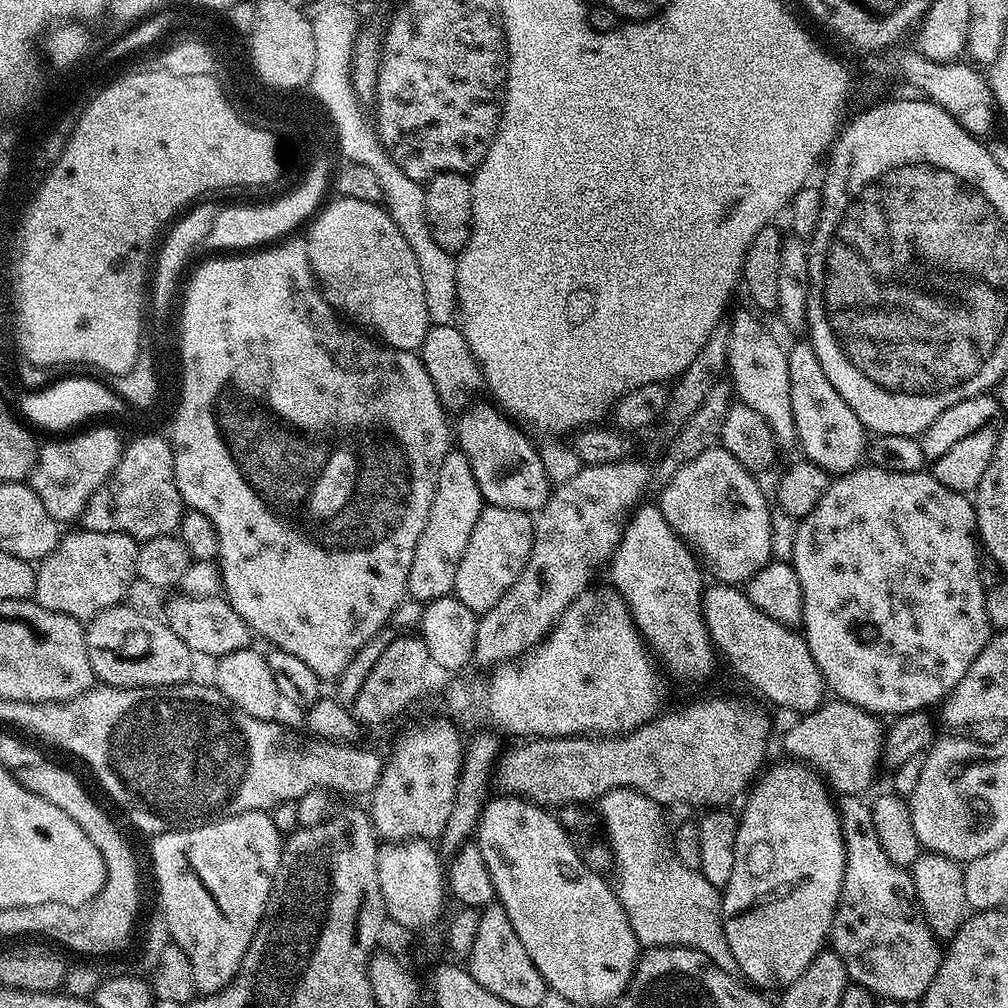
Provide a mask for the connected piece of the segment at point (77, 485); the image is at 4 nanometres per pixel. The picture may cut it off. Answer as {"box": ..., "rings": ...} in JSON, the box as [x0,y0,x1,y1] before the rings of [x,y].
{"box":[30,428,122,526],"rings":[[[92,428],[89,432],[79,432],[65,435],[68,436],[65,440],[52,440],[45,448],[43,445],[37,451],[36,465],[32,468],[30,477],[30,486],[38,494],[38,498],[42,498],[42,506],[46,506],[50,518],[54,518],[61,526],[67,526],[71,520],[72,523],[79,521],[90,498],[107,482],[114,466],[118,466],[122,451],[122,439],[112,428]]]}

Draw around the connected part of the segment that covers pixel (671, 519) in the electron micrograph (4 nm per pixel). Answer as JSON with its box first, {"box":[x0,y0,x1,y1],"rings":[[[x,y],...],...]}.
{"box":[658,446,774,585],"rings":[[[717,446],[698,454],[694,462],[686,462],[663,485],[658,499],[668,525],[692,549],[707,575],[722,584],[747,585],[774,556],[772,512],[759,482],[752,476],[734,454]]]}

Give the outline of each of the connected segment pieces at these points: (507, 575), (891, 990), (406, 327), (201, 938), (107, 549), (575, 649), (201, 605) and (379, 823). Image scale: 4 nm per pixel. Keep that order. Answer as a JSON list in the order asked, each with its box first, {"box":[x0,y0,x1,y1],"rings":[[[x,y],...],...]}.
[{"box":[453,505,534,614],"rings":[[[487,505],[478,514],[470,542],[466,542],[466,554],[458,562],[458,574],[454,578],[453,593],[468,609],[477,614],[490,610],[498,598],[518,582],[518,574],[526,566],[532,549],[532,526],[534,520],[529,513],[516,508]]]},{"box":[830,796,942,1006],"rings":[[[843,796],[838,800],[838,811],[840,813],[840,829],[844,835],[844,849],[846,850],[846,866],[844,867],[844,877],[842,878],[842,890],[840,891],[840,901],[836,903],[836,914],[832,918],[832,931],[830,933],[830,944],[835,953],[840,956],[845,968],[848,971],[848,978],[851,983],[863,984],[865,988],[872,991],[873,996],[883,998],[885,1001],[899,1001],[901,1005],[907,1006],[908,1003],[918,1002],[926,994],[926,990],[930,986],[930,982],[934,982],[934,978],[940,969],[940,961],[942,959],[942,944],[936,939],[936,936],[930,930],[930,926],[920,915],[916,906],[916,891],[912,885],[912,874],[909,869],[900,868],[894,862],[890,862],[890,858],[886,858],[886,854],[882,850],[882,846],[878,843],[878,834],[874,834],[874,818],[872,810],[867,799],[859,796]]]},{"box":[306,196,430,352],"rings":[[[345,196],[330,200],[315,213],[314,219],[311,221],[311,224],[313,223],[312,229],[306,233],[310,266],[312,267],[312,273],[316,275],[316,283],[320,291],[324,293],[324,297],[328,300],[328,305],[336,309],[341,317],[347,318],[353,325],[367,330],[373,337],[379,338],[390,348],[397,348],[403,352],[416,352],[419,349],[420,343],[426,338],[430,321],[428,319],[428,311],[426,310],[426,290],[422,290],[422,270],[418,270],[418,258],[414,258],[414,250],[410,250],[406,238],[402,238],[402,230],[398,230],[398,226],[394,226],[387,208],[380,204],[358,202],[358,198],[346,198]]]},{"box":[151,812,285,994],"rings":[[[243,812],[197,828],[162,832],[153,835],[151,840],[152,872],[160,891],[158,908],[169,927],[171,943],[177,944],[190,962],[193,989],[200,994],[220,992],[238,974],[242,958],[260,928],[282,858],[285,837],[278,826],[274,826],[268,812]]]},{"box":[35,530,137,622],"rings":[[[75,530],[69,534],[61,535],[60,543],[49,556],[39,561],[36,568],[36,594],[35,601],[46,610],[54,610],[62,614],[70,614],[74,619],[87,622],[92,617],[107,608],[115,608],[125,599],[132,580],[136,575],[136,549],[137,541],[127,536],[125,532],[86,532]]]},{"box":[448,586,661,738],"rings":[[[611,586],[596,587],[589,587],[579,596],[527,656],[521,656],[510,664],[496,665],[487,675],[489,678],[485,684],[476,684],[473,688],[468,684],[458,685],[448,696],[448,712],[453,716],[449,717],[460,726],[488,719],[493,729],[520,736],[516,738],[555,738],[592,733],[616,738],[655,720],[661,711],[657,665],[644,637],[637,632],[620,593]]]},{"box":[162,594,254,658],"rings":[[[176,594],[176,597],[165,606],[164,612],[162,611],[162,619],[170,626],[170,630],[174,630],[174,634],[178,634],[178,638],[182,638],[182,642],[186,642],[186,646],[197,657],[219,658],[226,654],[234,654],[249,647],[254,640],[254,633],[247,622],[228,605],[227,599],[220,596],[194,598]]]},{"box":[370,720,462,842],"rings":[[[436,720],[433,724],[420,724],[393,746],[392,753],[387,753],[378,786],[370,794],[372,826],[381,841],[436,842],[446,830],[462,767],[461,729],[455,723],[447,723]]]}]

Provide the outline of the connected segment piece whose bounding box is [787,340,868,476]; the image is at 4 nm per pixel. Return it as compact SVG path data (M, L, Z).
M809 341L798 342L792 348L790 346L787 353L791 410L794 412L797 443L799 449L803 450L801 453L829 475L851 472L859 467L866 452L868 438L864 424L838 394L838 390L830 385Z

